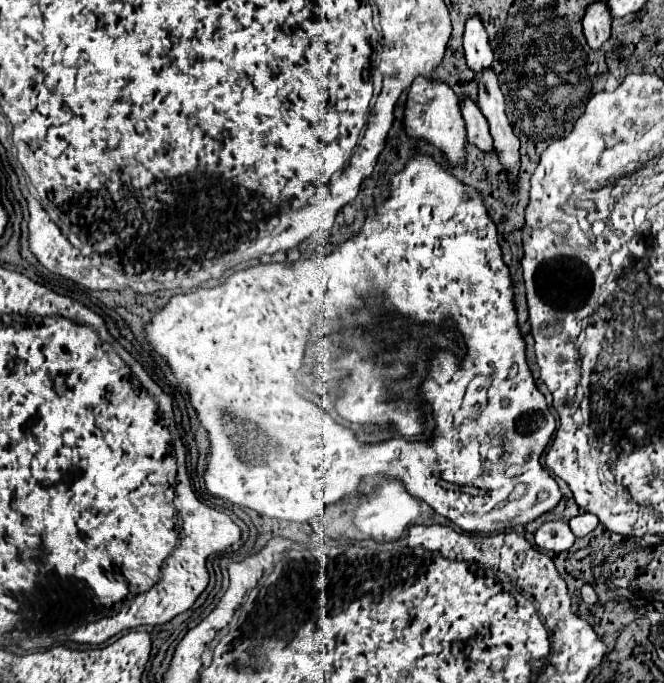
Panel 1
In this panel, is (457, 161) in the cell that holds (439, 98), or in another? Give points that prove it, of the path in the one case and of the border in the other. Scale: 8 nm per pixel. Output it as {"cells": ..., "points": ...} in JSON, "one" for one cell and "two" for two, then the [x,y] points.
{"cells":"one","points":[[449,144]]}

